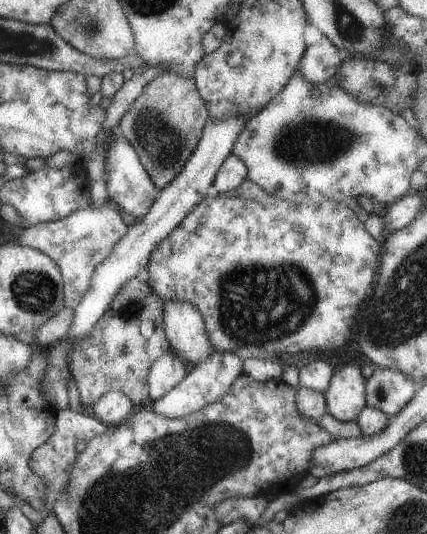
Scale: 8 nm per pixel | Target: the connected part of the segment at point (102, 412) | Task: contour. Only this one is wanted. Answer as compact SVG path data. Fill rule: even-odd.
M108 392L87 411L96 416L102 426L117 426L131 414L133 409L136 407L123 393Z

